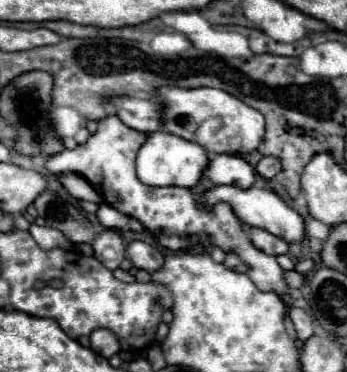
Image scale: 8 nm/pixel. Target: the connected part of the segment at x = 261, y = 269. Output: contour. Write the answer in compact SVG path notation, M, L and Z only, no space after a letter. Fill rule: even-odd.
M108 115L102 121L98 121L98 131L90 135L86 143L78 145L72 151L64 149L64 153L58 153L56 157L48 157L46 169L50 173L74 171L82 175L102 195L104 203L108 203L110 207L118 209L120 213L132 219L138 219L162 247L170 251L186 251L194 245L220 247L224 253L236 253L246 263L248 267L246 275L254 281L258 289L272 289L278 295L290 291L290 287L282 277L282 267L278 265L276 257L266 255L252 245L248 233L242 229L240 219L234 215L228 203L220 201L214 205L202 205L190 189L152 187L144 185L136 177L136 155L144 143L146 143L144 133L124 125L118 115Z

